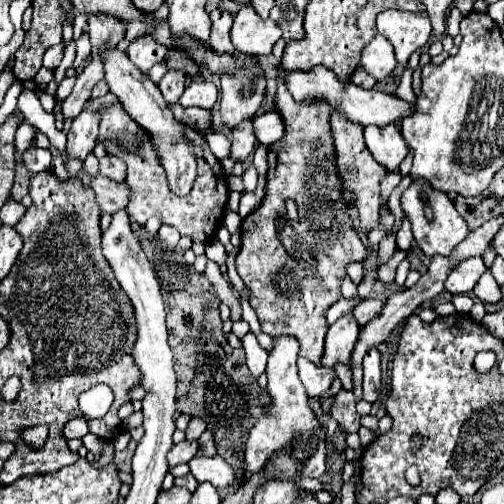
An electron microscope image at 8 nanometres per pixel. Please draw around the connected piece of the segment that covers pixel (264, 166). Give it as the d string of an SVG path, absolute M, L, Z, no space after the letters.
M259 145L254 152L253 164L259 175L266 175L268 171L267 149L263 145Z

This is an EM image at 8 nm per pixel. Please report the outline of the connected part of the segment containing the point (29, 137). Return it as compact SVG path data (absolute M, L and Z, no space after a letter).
M22 122L16 132L16 154L22 156L24 150L28 150L32 146L34 138L36 138L36 128L30 126L28 122Z

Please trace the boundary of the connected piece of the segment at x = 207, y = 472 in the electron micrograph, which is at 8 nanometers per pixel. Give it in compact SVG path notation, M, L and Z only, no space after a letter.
M194 456L190 460L190 472L198 482L210 482L216 488L230 488L234 482L234 470L220 456L212 456L212 458Z

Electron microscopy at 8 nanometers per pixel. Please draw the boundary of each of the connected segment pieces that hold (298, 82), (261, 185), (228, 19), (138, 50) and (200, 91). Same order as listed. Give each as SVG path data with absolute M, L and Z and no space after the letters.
M316 66L308 72L290 72L286 76L286 86L290 90L290 94L294 96L294 100L326 100L330 102L336 110L340 110L346 118L354 120L356 124L362 124L362 126L386 126L386 124L394 124L396 120L402 120L410 114L414 114L414 106L394 94L386 94L386 92L380 92L380 90L364 90L352 82L348 84L342 84L334 72L330 72L328 68L322 68L322 66Z
M260 176L258 178L258 186L254 192L242 192L242 198L240 198L240 210L238 214L242 218L246 218L252 210L256 210L264 198L264 190L266 190L266 176Z
M222 12L220 20L212 22L212 34L210 34L210 42L208 42L212 52L218 52L218 54L232 54L234 52L234 44L230 42L230 28L232 28L232 14L230 12Z
M144 34L144 36L138 36L136 40L132 40L126 50L128 58L138 68L142 68L144 74L148 74L148 70L166 56L166 52L168 52L166 46L154 42L154 36L150 36L150 34Z
M192 80L186 86L184 94L180 96L180 104L182 106L198 106L198 108L210 110L214 106L214 102L216 102L216 96L218 96L216 94L216 86L212 82L206 82L206 80L196 82L196 80Z

